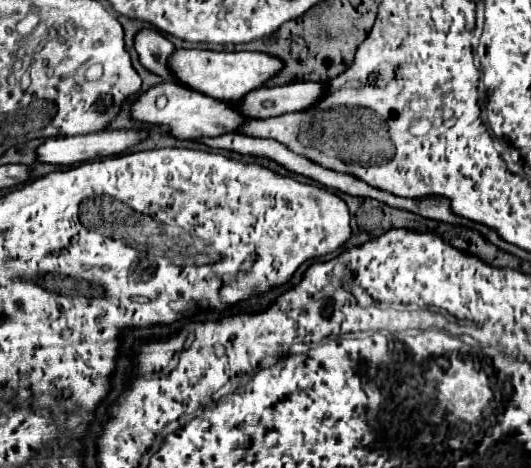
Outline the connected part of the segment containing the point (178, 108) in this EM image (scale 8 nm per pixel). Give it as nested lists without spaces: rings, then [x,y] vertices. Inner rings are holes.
[[[162,82],[162,84],[148,88],[146,92],[140,92],[138,98],[130,106],[130,118],[138,120],[142,124],[164,126],[170,136],[180,138],[180,140],[194,140],[200,136],[214,138],[214,136],[230,134],[230,132],[236,132],[238,126],[244,122],[244,116],[238,114],[228,102],[220,102],[210,96],[202,96],[200,92],[188,90],[176,82]],[[160,94],[164,94],[168,98],[168,104],[162,110],[156,108],[156,96],[160,96]]]

